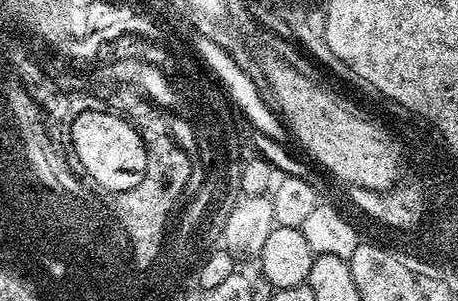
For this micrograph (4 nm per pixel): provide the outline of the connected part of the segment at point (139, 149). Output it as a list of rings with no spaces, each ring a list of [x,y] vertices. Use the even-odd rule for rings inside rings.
[[[102,108],[87,109],[77,114],[70,122],[71,145],[75,148],[75,157],[83,164],[83,169],[108,194],[124,193],[137,187],[146,174],[147,147],[143,144],[138,129],[126,116],[115,113],[103,113]]]

